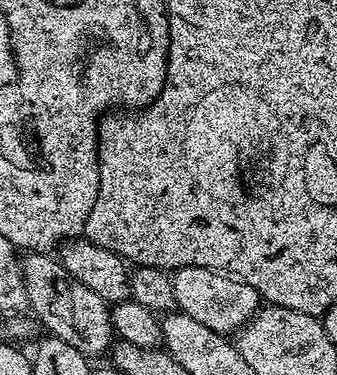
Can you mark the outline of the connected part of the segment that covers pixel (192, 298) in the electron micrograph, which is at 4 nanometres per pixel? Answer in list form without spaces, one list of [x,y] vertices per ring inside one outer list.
[[[188,267],[173,270],[172,291],[176,291],[176,306],[181,312],[192,315],[204,327],[212,327],[212,331],[223,335],[233,334],[242,328],[260,308],[258,292],[248,283],[239,281],[216,269],[204,267]]]

